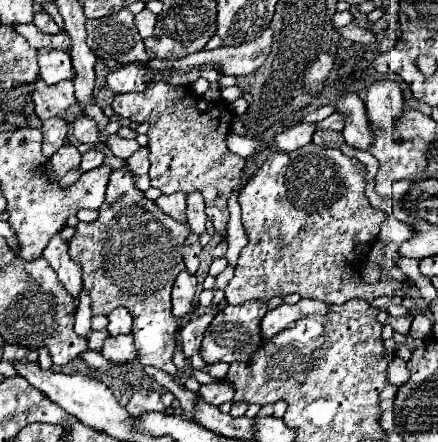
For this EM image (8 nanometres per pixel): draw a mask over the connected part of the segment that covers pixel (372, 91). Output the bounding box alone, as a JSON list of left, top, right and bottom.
[364,79,404,129]

